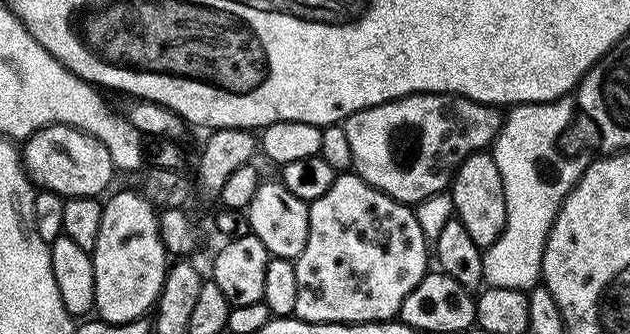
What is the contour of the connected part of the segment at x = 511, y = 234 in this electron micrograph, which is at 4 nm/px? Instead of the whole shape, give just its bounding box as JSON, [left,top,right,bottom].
[482,96,584,291]

